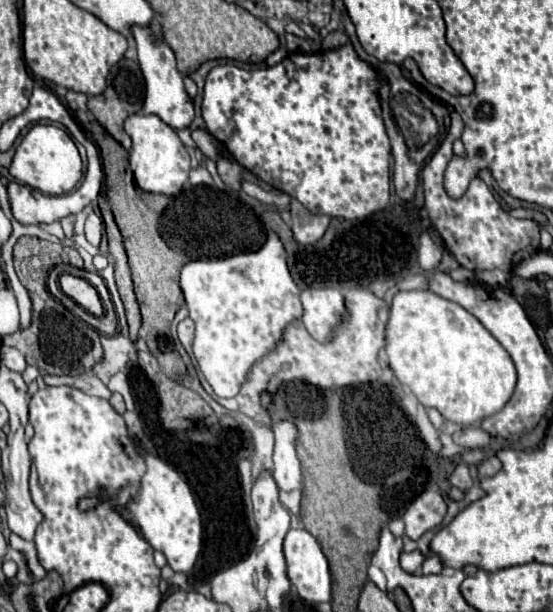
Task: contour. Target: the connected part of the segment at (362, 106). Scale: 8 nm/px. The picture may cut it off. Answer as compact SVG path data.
M351 43L321 53L291 53L275 67L255 71L217 65L205 79L201 115L207 131L227 147L241 167L295 197L315 215L365 219L389 203L391 145L377 99L377 71L355 53Z

